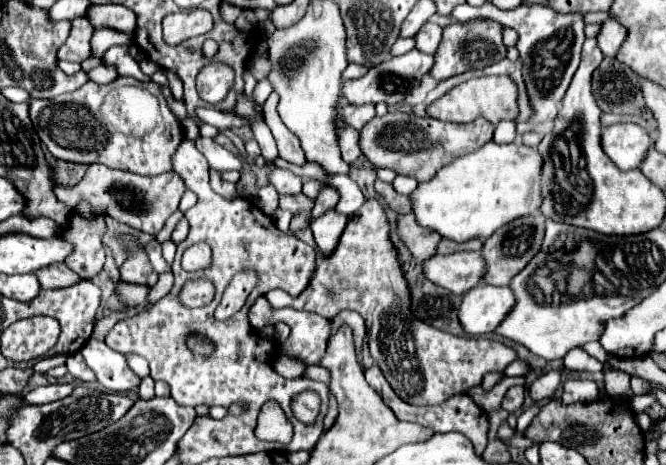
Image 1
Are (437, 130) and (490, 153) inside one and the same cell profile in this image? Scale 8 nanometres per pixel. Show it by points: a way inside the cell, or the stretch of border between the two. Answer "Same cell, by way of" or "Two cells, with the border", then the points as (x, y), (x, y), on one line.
Two cells, with the border (419, 182), (429, 181), (442, 167), (453, 163), (464, 155), (468, 155), (468, 153), (477, 151), (480, 147), (493, 140)

